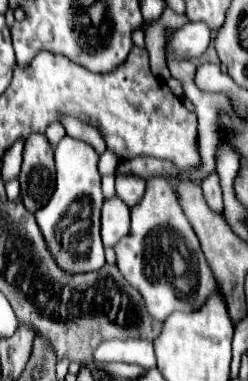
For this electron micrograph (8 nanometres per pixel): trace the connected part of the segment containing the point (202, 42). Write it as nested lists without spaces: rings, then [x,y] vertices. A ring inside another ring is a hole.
[[[198,21],[198,23],[188,23],[182,29],[178,29],[168,43],[168,53],[176,59],[192,59],[202,55],[212,39],[212,29]]]

